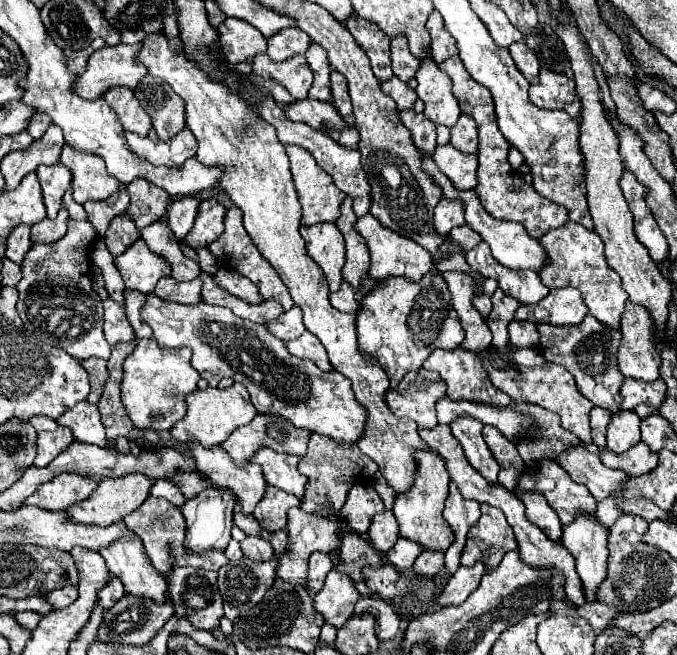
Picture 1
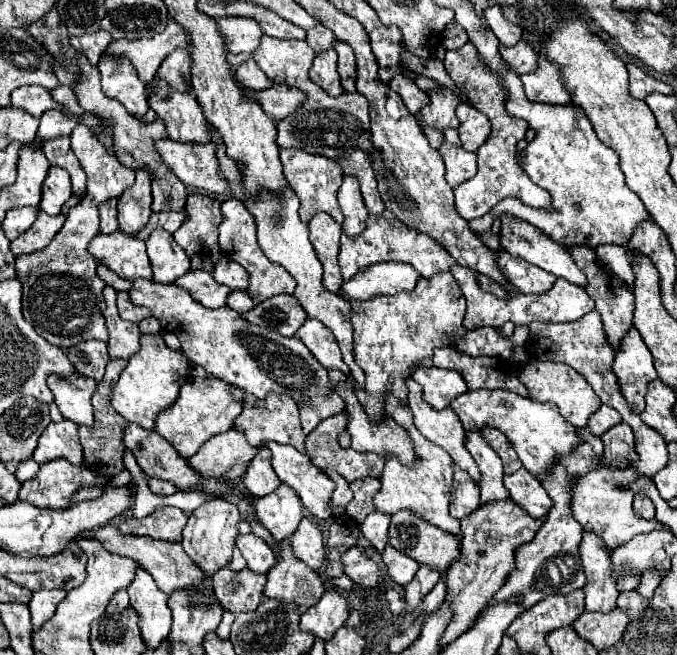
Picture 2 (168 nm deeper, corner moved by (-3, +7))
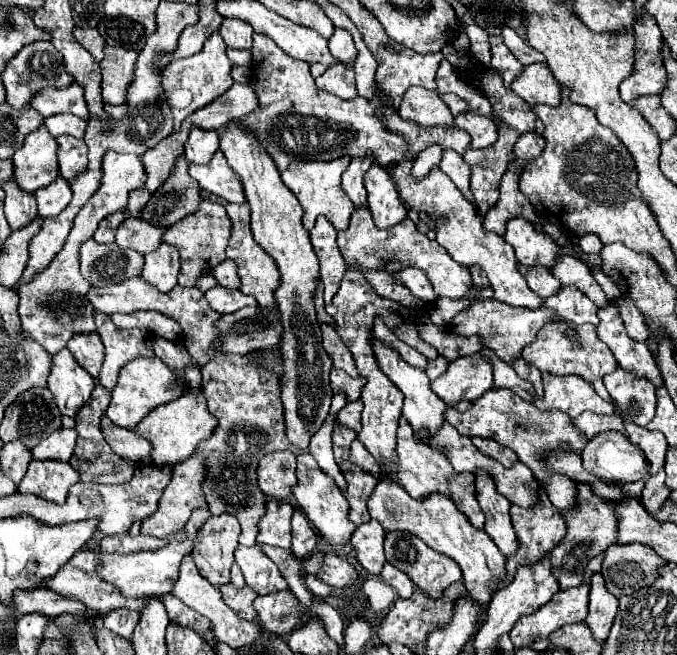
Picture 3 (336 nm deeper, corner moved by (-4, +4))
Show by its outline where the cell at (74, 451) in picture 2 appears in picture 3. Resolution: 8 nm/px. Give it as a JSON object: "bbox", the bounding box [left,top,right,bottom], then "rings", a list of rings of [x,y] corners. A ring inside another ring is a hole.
{"bbox":[34,429,76,461],"rings":[[[58,429],[46,439],[42,439],[34,449],[34,459],[58,459],[70,461],[72,451],[76,447],[76,429]]]}

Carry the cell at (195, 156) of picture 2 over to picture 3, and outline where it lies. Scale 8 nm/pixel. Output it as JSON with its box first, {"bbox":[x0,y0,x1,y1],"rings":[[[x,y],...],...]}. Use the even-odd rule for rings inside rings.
{"bbox":[190,151,244,203],"rings":[[[222,151],[214,155],[214,159],[208,165],[190,165],[190,175],[200,183],[204,191],[210,191],[228,203],[244,203],[244,191],[238,175],[234,175],[234,169],[226,163],[226,157]]]}

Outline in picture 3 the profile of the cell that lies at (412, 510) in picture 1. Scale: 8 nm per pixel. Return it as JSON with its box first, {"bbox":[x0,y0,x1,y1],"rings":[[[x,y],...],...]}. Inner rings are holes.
{"bbox":[384,531,462,599],"rings":[[[394,531],[394,533],[386,533],[386,541],[384,541],[384,551],[386,551],[386,561],[394,567],[398,567],[402,573],[406,573],[412,583],[428,593],[432,599],[440,599],[444,595],[444,591],[462,579],[462,571],[458,567],[458,563],[454,563],[452,559],[446,559],[446,555],[436,553],[434,549],[430,549],[422,539],[410,535],[410,533],[402,533],[402,531]]]}

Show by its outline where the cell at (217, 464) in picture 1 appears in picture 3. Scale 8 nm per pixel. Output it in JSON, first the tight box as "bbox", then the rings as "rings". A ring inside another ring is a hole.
{"bbox":[258,451,296,501],"rings":[[[290,451],[268,453],[258,469],[258,485],[268,499],[286,501],[292,497],[292,487],[296,483],[296,455]]]}

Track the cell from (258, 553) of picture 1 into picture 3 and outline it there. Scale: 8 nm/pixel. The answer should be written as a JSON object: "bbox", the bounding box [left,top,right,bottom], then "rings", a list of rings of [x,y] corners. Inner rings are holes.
{"bbox":[234,545,288,595],"rings":[[[240,545],[234,557],[238,567],[242,569],[246,585],[252,587],[258,595],[268,595],[288,589],[288,583],[282,577],[280,569],[264,555],[264,551],[258,545],[254,547]]]}

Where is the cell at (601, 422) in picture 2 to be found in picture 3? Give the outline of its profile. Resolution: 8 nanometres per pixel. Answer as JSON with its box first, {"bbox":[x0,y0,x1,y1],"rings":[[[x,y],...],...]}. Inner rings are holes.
{"bbox":[572,413,626,439],"rings":[[[582,413],[578,419],[572,421],[572,425],[580,431],[580,435],[584,435],[586,439],[596,437],[602,431],[620,431],[622,435],[626,435],[624,423],[620,417],[616,415],[596,415],[596,413]]]}

